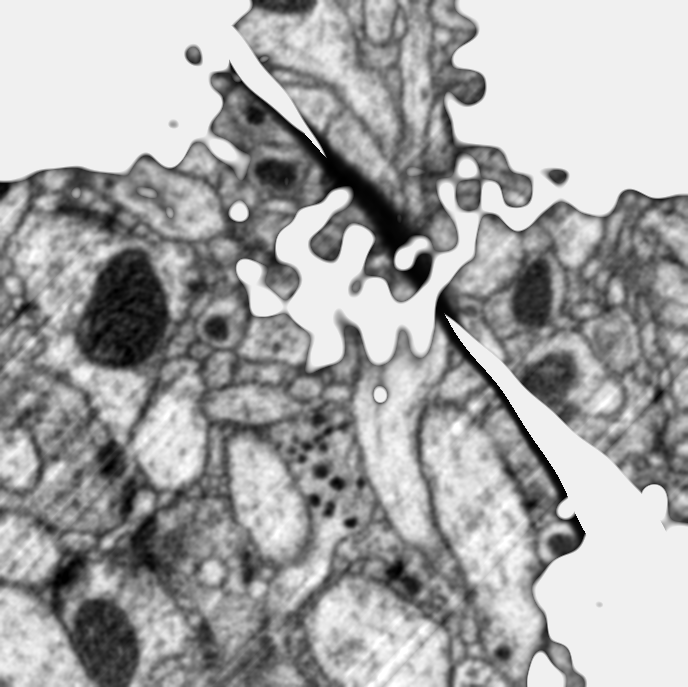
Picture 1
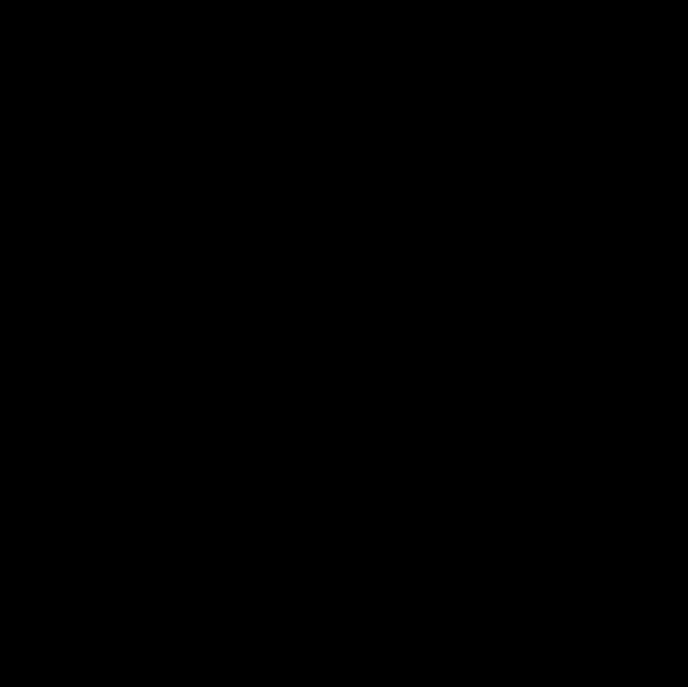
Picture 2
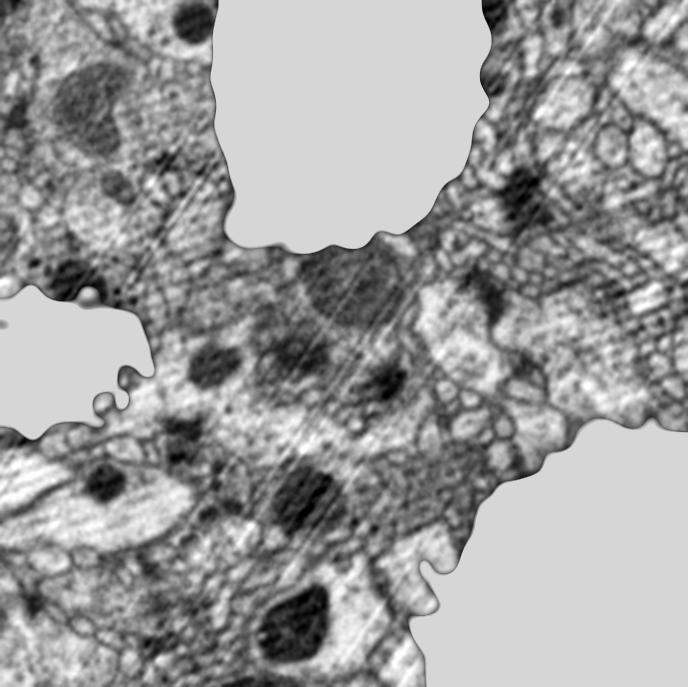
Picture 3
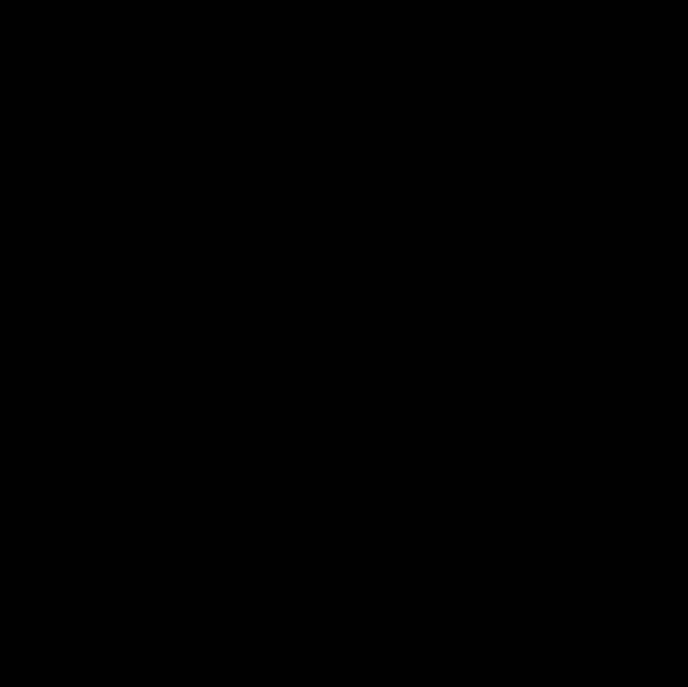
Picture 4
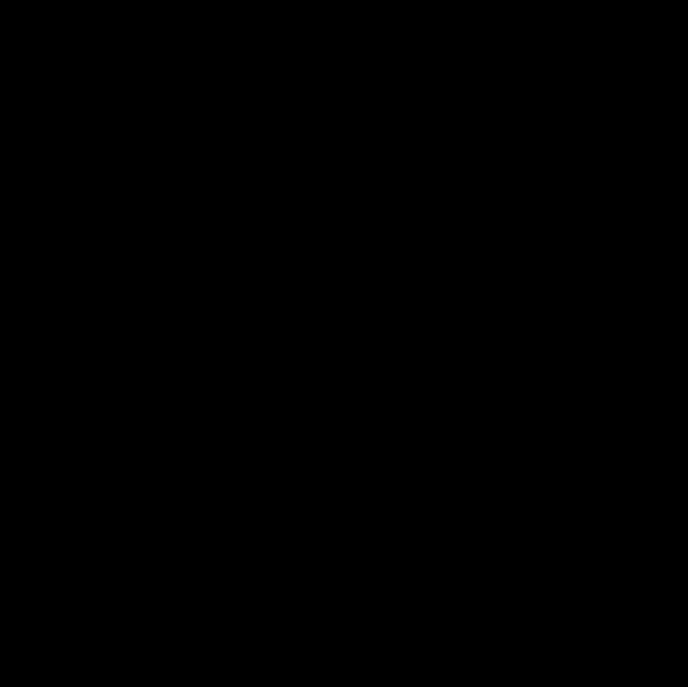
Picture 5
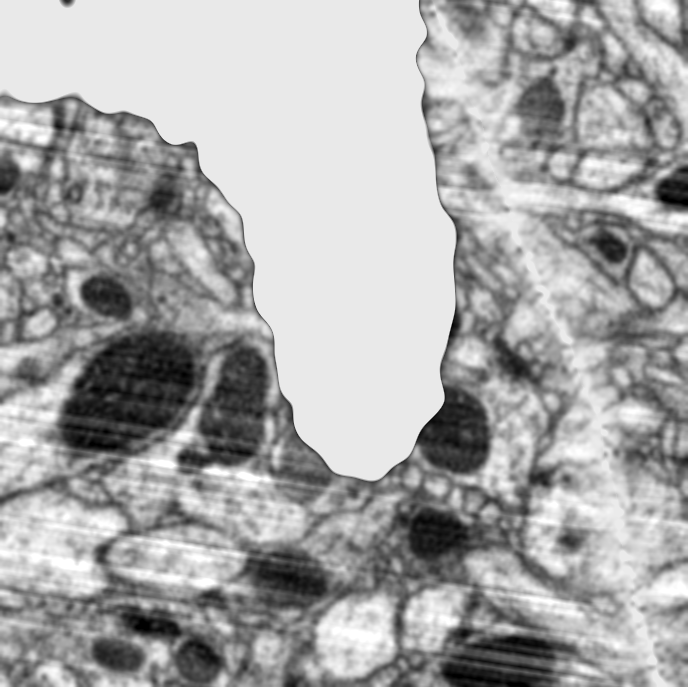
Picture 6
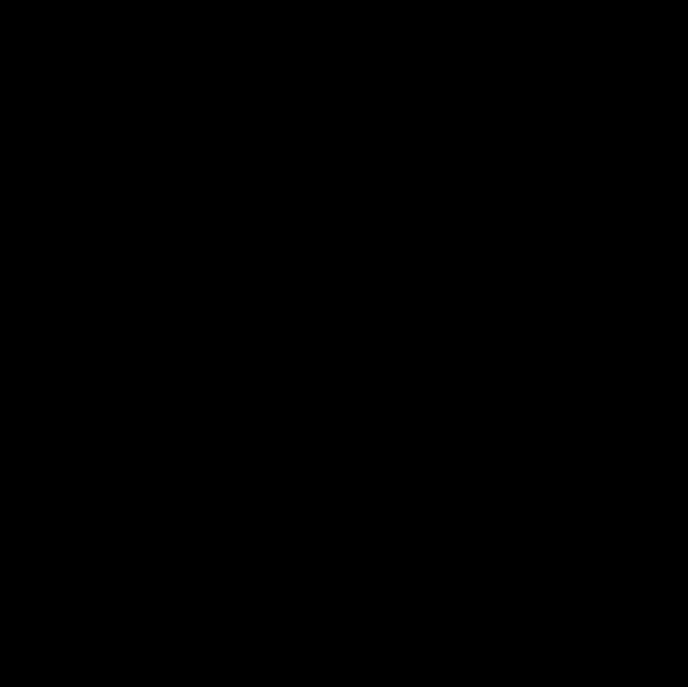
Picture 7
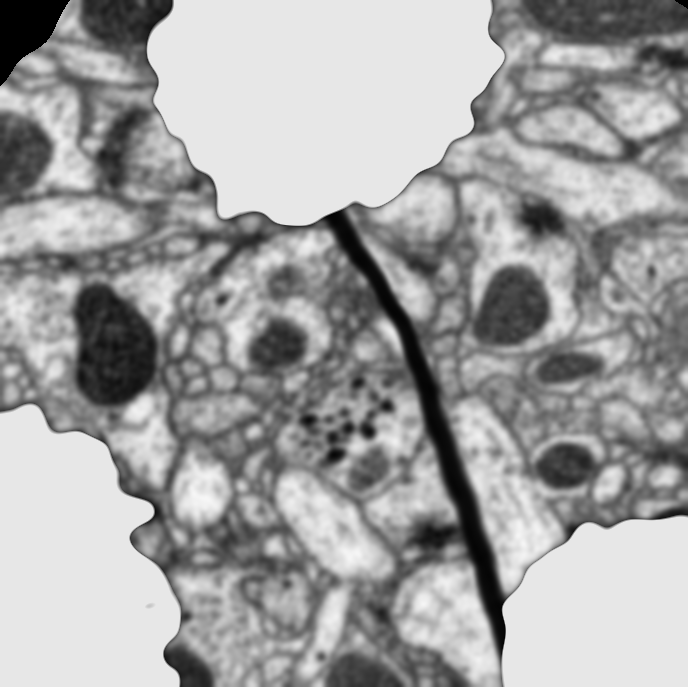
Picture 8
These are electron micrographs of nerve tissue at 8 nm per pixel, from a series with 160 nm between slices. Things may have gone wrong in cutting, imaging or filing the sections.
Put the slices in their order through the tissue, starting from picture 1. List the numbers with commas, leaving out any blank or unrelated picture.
1, 8, 6, 3

